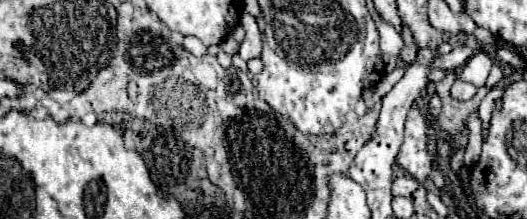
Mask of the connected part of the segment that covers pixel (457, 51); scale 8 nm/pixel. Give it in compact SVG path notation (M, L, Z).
M457 46L453 48L453 52L449 56L435 56L431 60L431 70L439 70L439 68L457 68L457 66L463 66L467 62L467 58L471 58L471 48L469 46Z

